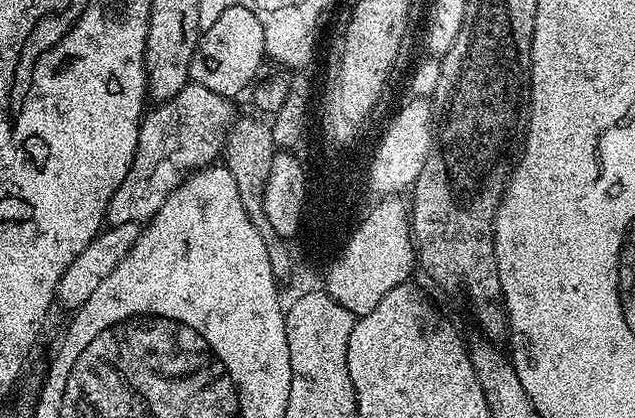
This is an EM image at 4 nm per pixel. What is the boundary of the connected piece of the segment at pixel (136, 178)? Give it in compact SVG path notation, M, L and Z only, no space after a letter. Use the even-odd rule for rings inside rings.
M190 84L167 101L154 105L141 119L131 168L109 201L108 225L148 222L190 172L214 165L222 157L225 138L235 121L232 104L228 97L218 92Z

